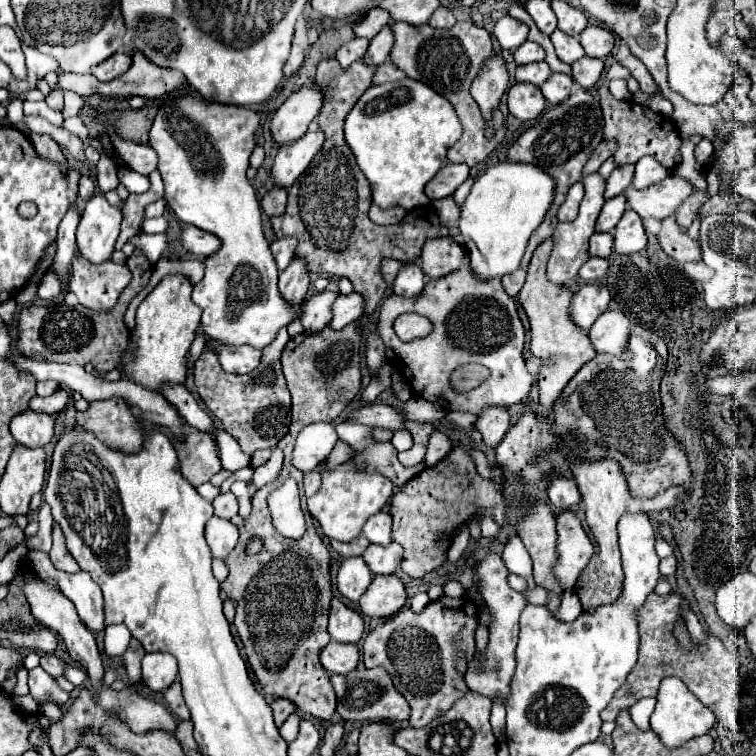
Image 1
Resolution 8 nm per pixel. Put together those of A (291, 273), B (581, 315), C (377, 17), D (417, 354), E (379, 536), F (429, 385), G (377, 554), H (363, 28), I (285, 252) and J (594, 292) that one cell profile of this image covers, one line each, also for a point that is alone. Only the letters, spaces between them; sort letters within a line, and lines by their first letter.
A
B J
C H
D F
E
G
I

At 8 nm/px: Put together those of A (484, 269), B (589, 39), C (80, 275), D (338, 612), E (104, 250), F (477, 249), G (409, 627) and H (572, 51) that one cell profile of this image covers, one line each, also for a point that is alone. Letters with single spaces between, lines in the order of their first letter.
A F
B
C
D
E
G
H

